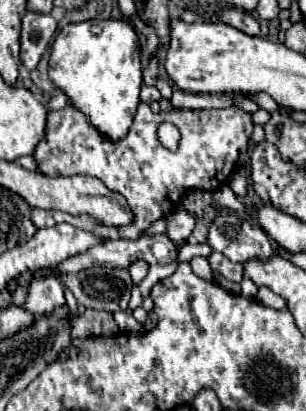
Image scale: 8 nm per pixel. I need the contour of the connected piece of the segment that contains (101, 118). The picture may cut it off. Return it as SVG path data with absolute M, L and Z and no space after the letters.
M122 18L122 20L84 20L76 24L66 24L62 32L56 36L52 44L50 54L50 80L56 88L66 92L72 100L72 106L78 106L88 118L92 126L100 130L106 138L122 138L126 136L130 122L136 114L136 108L140 104L140 88L142 88L142 64L140 64L140 40L134 30L134 26Z

